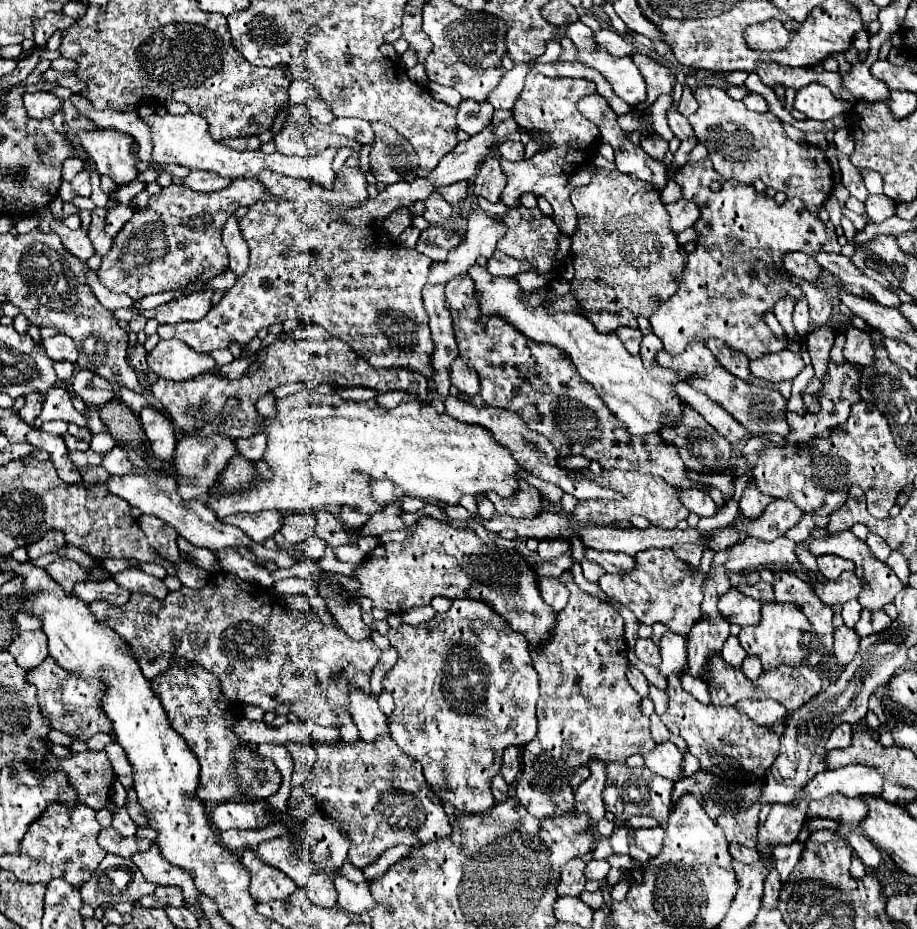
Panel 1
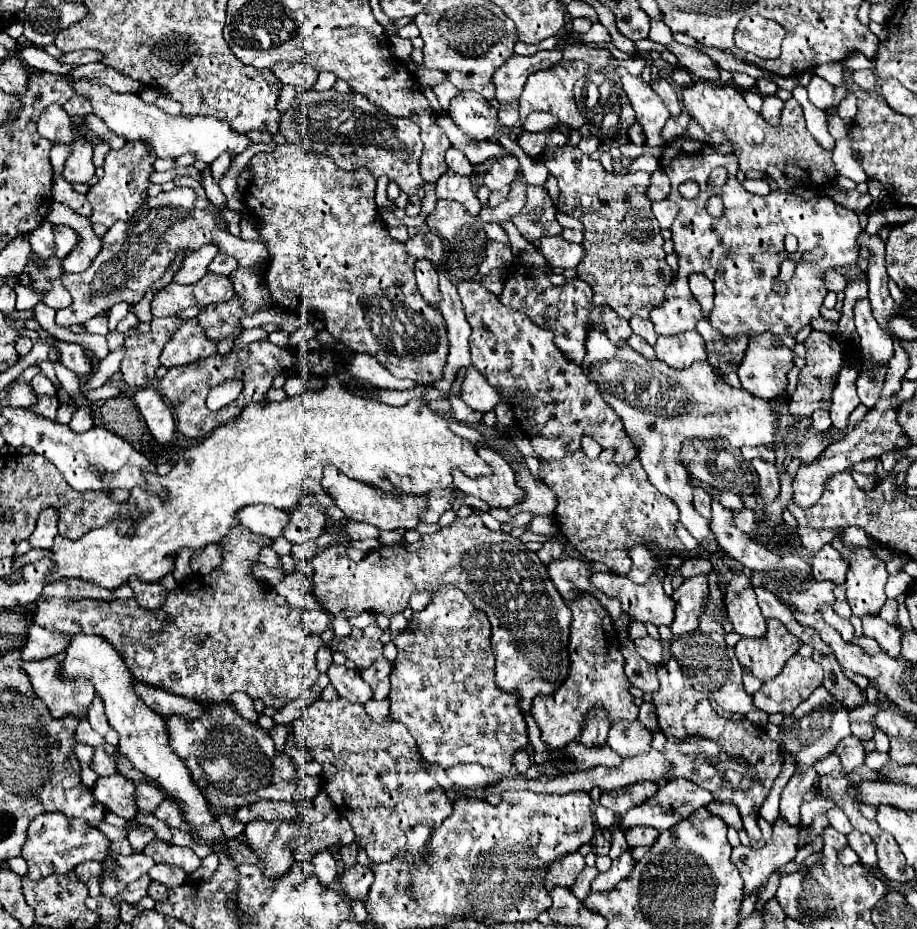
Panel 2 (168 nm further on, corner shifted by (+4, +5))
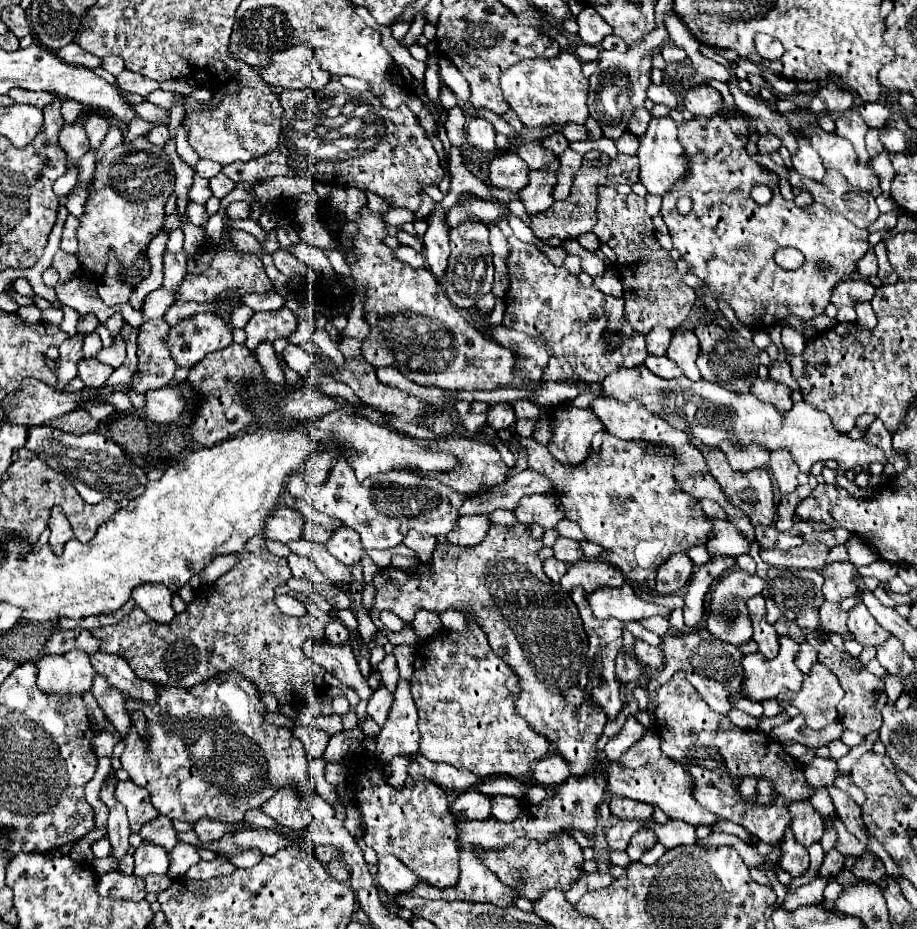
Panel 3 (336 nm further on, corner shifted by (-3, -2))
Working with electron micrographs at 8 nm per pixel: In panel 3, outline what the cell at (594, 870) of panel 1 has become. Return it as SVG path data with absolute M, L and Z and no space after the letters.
M594 872L591 874L584 873L570 888L568 892L564 892L564 898L570 904L576 904L578 898L590 890L598 890L598 888L606 888L614 878L610 874L602 874L602 872Z

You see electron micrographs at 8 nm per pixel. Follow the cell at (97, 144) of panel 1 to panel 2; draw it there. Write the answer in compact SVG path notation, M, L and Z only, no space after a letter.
M125 143L123 149L109 151L103 163L105 175L87 193L87 199L93 205L91 221L111 227L119 219L123 221L131 219L133 213L147 201L147 187L149 187L149 175L153 173L153 161L155 157L151 155L151 149L145 143L143 145Z

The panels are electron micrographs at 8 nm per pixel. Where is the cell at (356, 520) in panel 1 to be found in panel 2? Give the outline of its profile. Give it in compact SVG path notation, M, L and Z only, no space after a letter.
M333 465L325 467L323 489L333 497L335 505L345 513L345 517L349 517L353 521L365 521L379 529L397 529L397 527L413 529L419 523L417 515L421 513L421 509L425 509L425 501L419 495L399 495L399 499L387 497L383 491L379 491L371 485L349 479Z

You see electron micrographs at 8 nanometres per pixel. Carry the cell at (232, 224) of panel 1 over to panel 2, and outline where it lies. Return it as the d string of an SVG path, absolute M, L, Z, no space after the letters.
M239 265L229 277L233 281L235 293L239 297L243 297L243 307L245 307L247 313L255 313L259 309L267 309L269 291L267 291L267 287L263 287L261 277L255 275L253 269L247 269L247 267Z

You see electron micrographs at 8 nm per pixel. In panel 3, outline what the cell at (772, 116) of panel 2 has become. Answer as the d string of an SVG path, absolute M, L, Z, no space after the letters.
M796 134L796 138L798 138L798 152L792 158L794 170L800 176L808 176L812 180L822 180L822 176L826 174L822 158L812 150L812 146L810 146L810 142L806 138L802 138L800 134Z

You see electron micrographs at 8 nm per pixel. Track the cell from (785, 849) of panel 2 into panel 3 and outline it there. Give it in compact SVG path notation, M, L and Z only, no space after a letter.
M800 800L800 802L792 802L790 804L790 812L792 812L792 824L790 828L796 834L796 840L802 846L810 846L814 842L818 842L824 834L824 816L810 804L810 800Z

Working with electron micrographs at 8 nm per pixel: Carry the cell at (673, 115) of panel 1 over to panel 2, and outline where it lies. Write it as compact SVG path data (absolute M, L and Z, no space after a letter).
M659 79L659 81L653 83L651 87L653 87L653 91L661 97L661 101L663 101L665 107L669 109L671 117L677 117L677 115L681 113L681 105L679 105L679 99L677 99L677 95L675 95L675 89L667 83L667 79Z

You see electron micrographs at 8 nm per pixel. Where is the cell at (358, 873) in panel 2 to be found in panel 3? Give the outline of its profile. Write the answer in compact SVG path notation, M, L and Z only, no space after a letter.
M382 856L378 862L378 884L390 896L396 896L414 888L414 884L426 884L426 880L414 878L414 872L410 872L410 868L406 868L398 858Z

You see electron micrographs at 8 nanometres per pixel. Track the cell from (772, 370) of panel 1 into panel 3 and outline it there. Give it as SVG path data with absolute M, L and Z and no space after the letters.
M756 378L754 384L750 386L750 394L758 396L758 400L762 402L768 402L768 404L774 404L780 412L788 412L792 408L792 400L790 400L790 388L768 378L768 380L762 380L762 378Z

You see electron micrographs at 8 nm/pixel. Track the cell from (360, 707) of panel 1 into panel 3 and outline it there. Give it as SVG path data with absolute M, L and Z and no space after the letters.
M310 640L310 642L304 642L304 652L314 662L324 666L326 672L334 674L340 682L354 688L362 700L368 700L372 696L372 690L364 680L364 676L360 674L358 662L348 644L328 644L326 640L322 642Z

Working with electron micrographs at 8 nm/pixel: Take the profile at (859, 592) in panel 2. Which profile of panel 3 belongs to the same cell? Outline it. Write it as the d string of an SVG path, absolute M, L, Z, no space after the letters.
M864 604L848 610L850 618L848 618L848 630L854 634L854 640L858 644L862 644L864 648L866 646L882 646L888 638L890 638L890 632L886 632L876 620L874 616L870 616L868 608Z

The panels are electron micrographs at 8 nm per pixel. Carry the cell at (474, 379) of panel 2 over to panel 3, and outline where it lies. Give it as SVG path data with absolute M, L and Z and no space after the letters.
M494 404L488 410L488 426L492 426L494 430L506 430L510 426L514 426L516 416L510 404Z

